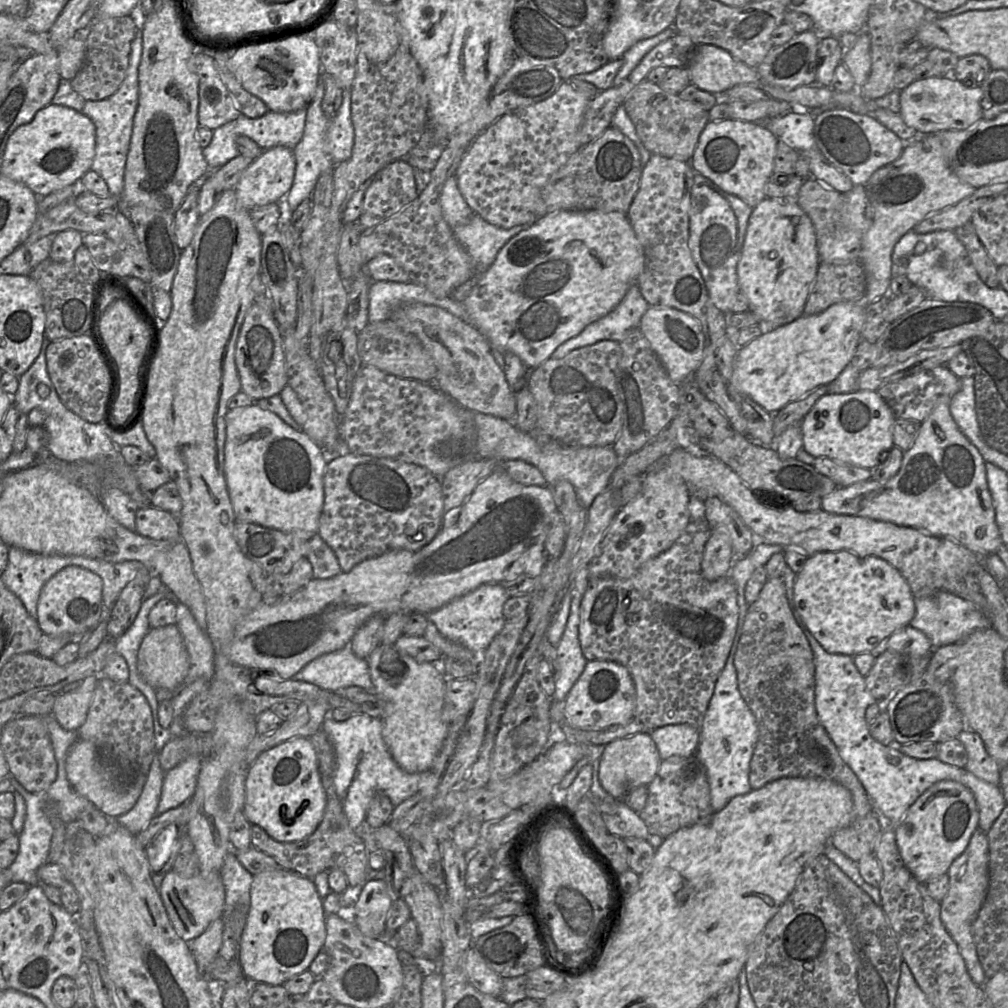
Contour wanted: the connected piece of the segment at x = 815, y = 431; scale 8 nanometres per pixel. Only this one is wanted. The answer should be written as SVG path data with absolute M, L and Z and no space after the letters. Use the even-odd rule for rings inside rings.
M876 391L827 394L817 401L800 423L803 450L814 458L827 457L873 470L885 461L888 452L895 446L892 434L895 419L889 406Z

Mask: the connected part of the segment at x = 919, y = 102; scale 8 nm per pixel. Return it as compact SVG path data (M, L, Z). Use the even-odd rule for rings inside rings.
M938 76L915 80L900 91L899 115L906 125L914 128L919 135L927 135L946 130L965 130L983 118L983 110L981 107L982 98L983 90L980 85L968 87L952 76Z

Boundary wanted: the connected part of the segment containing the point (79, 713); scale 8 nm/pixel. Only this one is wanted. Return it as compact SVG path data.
M89 676L80 687L70 693L59 694L55 700L52 716L65 730L77 732L84 723L99 677Z

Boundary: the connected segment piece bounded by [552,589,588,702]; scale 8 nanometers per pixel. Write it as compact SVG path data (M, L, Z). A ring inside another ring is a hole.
M573 589L569 617L560 642L556 646L557 671L554 673L553 701L564 702L569 691L582 674L587 660L579 641L580 604L582 596Z

